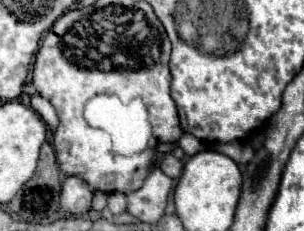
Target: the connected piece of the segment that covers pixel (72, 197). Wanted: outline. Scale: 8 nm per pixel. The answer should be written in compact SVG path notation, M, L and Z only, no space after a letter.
M66 178L66 182L62 184L60 190L60 212L68 212L68 214L86 214L90 212L90 202L92 202L92 190L88 188L88 184L80 178Z

